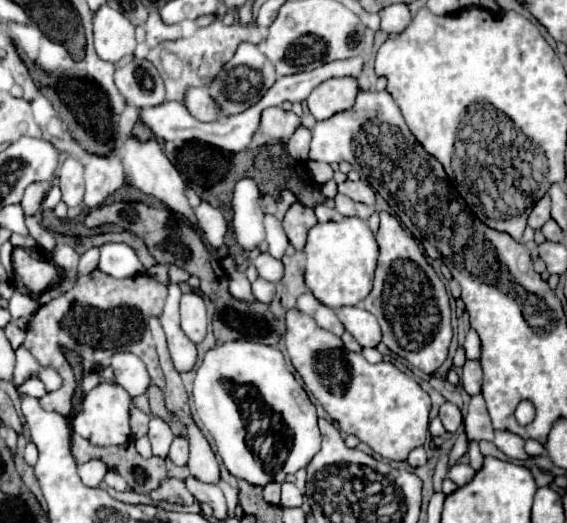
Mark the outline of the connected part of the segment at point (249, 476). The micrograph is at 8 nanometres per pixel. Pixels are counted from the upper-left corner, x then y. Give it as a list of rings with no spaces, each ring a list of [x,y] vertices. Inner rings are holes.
[[[255,341],[217,343],[211,351],[207,351],[201,367],[197,369],[193,401],[197,415],[215,439],[217,455],[223,459],[229,473],[251,485],[265,487],[271,481],[283,483],[285,475],[297,473],[321,449],[321,433],[317,427],[315,405],[309,401],[305,389],[297,383],[293,373],[285,367],[283,353],[273,345],[263,345]]]

